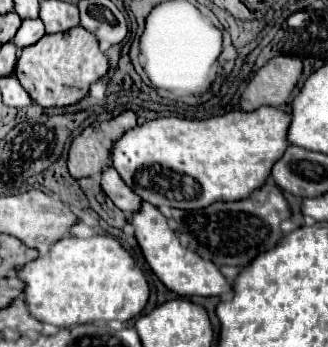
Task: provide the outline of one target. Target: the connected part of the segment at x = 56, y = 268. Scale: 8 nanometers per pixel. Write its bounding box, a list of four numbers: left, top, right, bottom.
[16,235,150,327]

